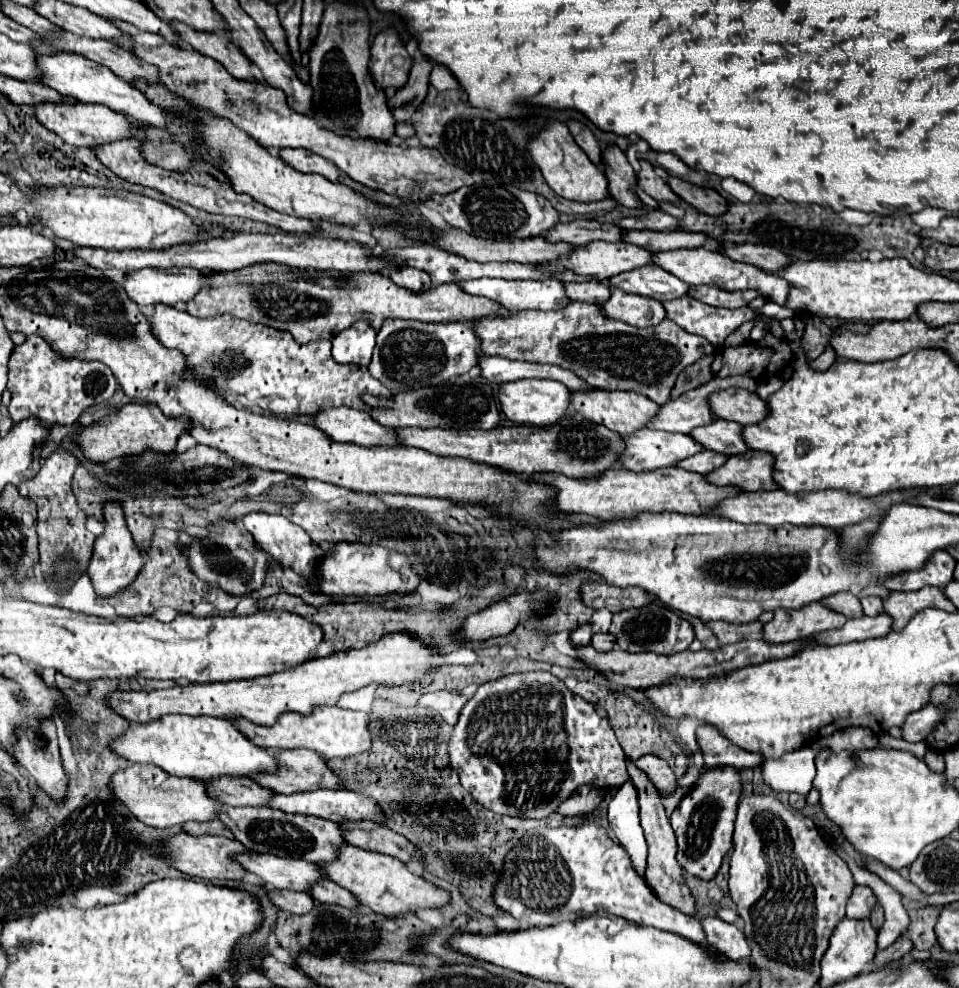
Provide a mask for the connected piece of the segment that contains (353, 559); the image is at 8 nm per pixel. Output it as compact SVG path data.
M338 542L332 552L318 564L318 586L326 596L386 596L386 594L412 594L420 584L420 576L412 568L408 556L400 550L382 546L364 546Z

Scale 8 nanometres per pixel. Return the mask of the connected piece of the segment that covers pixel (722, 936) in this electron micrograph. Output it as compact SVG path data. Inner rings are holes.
M708 916L708 918L702 918L702 926L704 926L708 942L714 948L718 948L722 954L726 954L726 958L740 962L750 956L750 946L744 934L734 924Z

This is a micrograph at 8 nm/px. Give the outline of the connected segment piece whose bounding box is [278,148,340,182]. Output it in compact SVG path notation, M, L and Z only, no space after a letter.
M280 148L278 150L278 158L284 160L288 166L292 166L294 170L308 174L320 174L332 182L338 182L338 170L336 166L332 166L332 162L328 162L326 158L320 158L308 150L296 150L296 148Z

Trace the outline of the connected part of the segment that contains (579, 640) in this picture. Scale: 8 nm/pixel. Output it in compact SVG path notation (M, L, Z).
M584 624L584 626L576 628L576 630L570 634L570 644L572 644L574 648L586 646L586 644L590 644L590 638L592 638L592 626L590 626L590 624Z

